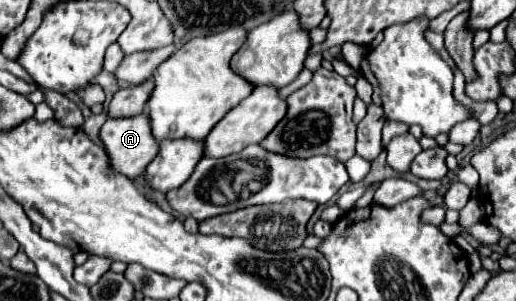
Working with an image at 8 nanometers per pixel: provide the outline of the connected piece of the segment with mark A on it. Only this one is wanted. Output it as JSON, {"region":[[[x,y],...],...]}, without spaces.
{"region":[[[142,112],[140,116],[130,116],[130,118],[108,118],[100,130],[100,138],[106,144],[112,170],[116,170],[128,178],[136,178],[136,176],[144,174],[146,166],[158,154],[158,142],[152,136],[152,128],[150,128],[150,120],[148,120],[146,112]]]}

